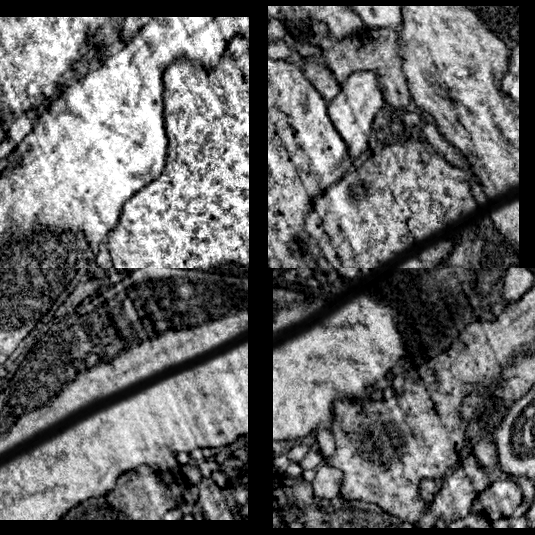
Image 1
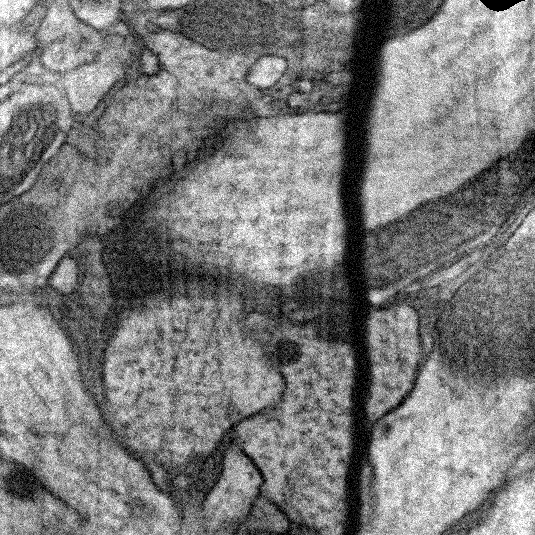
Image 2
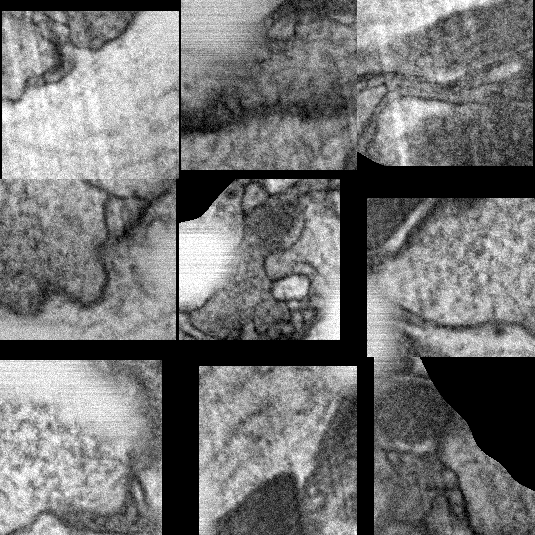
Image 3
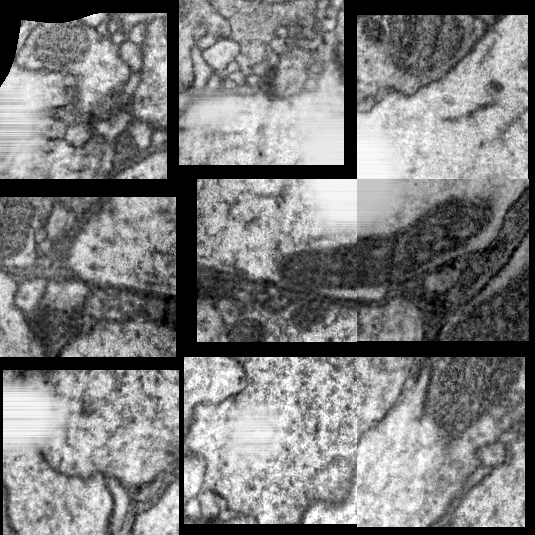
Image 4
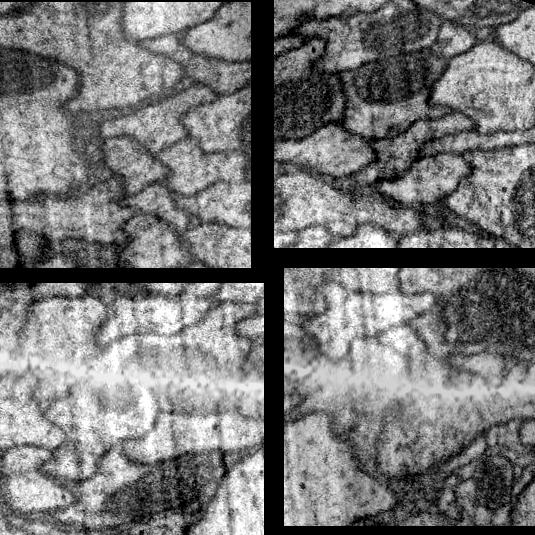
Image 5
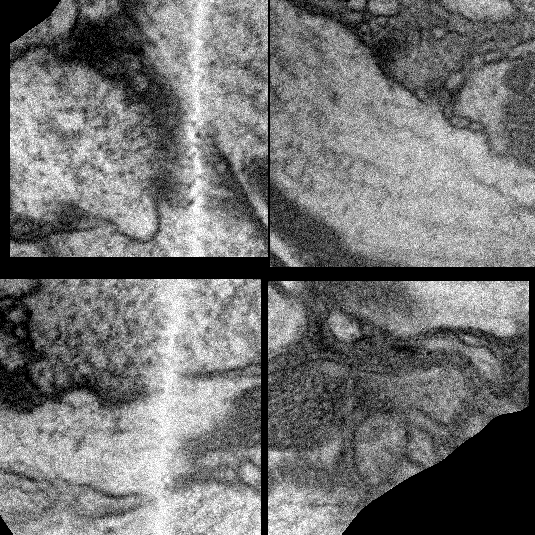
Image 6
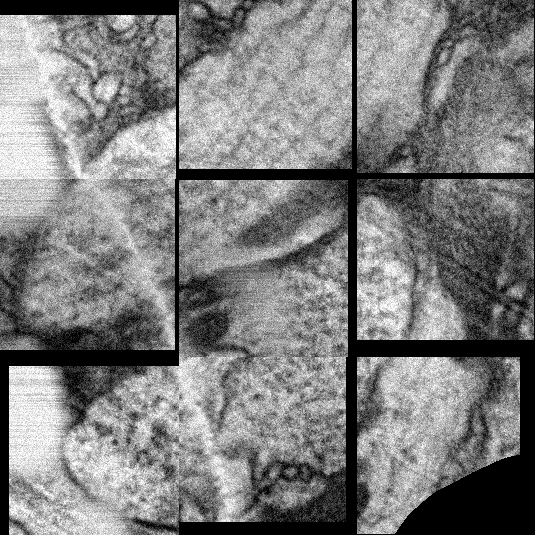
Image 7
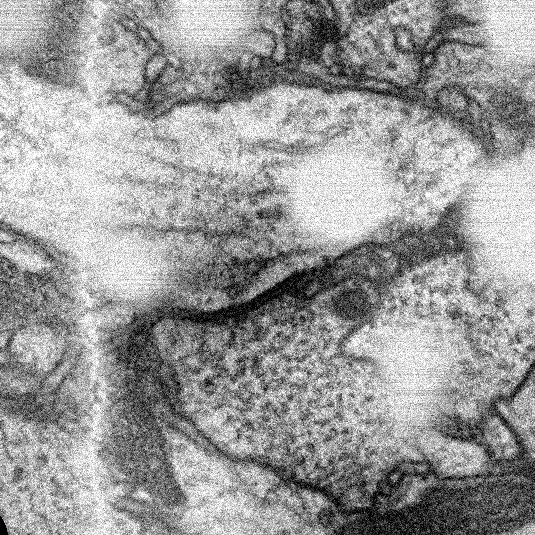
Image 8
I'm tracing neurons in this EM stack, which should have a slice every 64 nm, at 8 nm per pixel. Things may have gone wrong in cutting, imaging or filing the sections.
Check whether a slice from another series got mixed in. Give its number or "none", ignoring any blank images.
5

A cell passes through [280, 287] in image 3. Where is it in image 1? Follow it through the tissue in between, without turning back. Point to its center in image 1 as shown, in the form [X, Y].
[326, 483]

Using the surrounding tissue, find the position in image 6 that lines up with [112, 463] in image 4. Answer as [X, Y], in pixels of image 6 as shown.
[20, 178]

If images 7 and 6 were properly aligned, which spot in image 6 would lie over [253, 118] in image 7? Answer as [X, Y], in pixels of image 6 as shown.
[366, 160]

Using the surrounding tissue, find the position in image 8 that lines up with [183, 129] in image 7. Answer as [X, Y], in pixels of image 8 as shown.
[244, 145]

